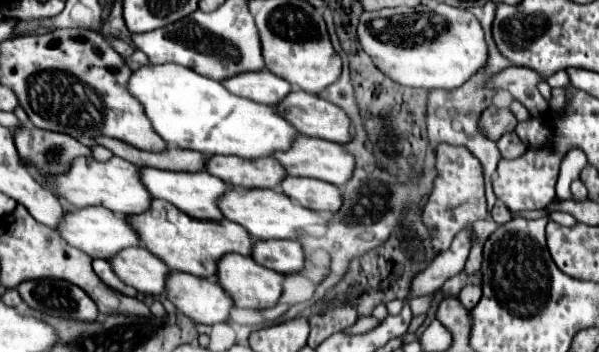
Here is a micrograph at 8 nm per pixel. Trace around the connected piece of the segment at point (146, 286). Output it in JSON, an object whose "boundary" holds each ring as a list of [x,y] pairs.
{"boundary":[[[127,247],[111,255],[109,265],[113,273],[127,285],[135,287],[139,293],[161,295],[165,289],[165,275],[169,267],[149,253],[145,247]]]}

